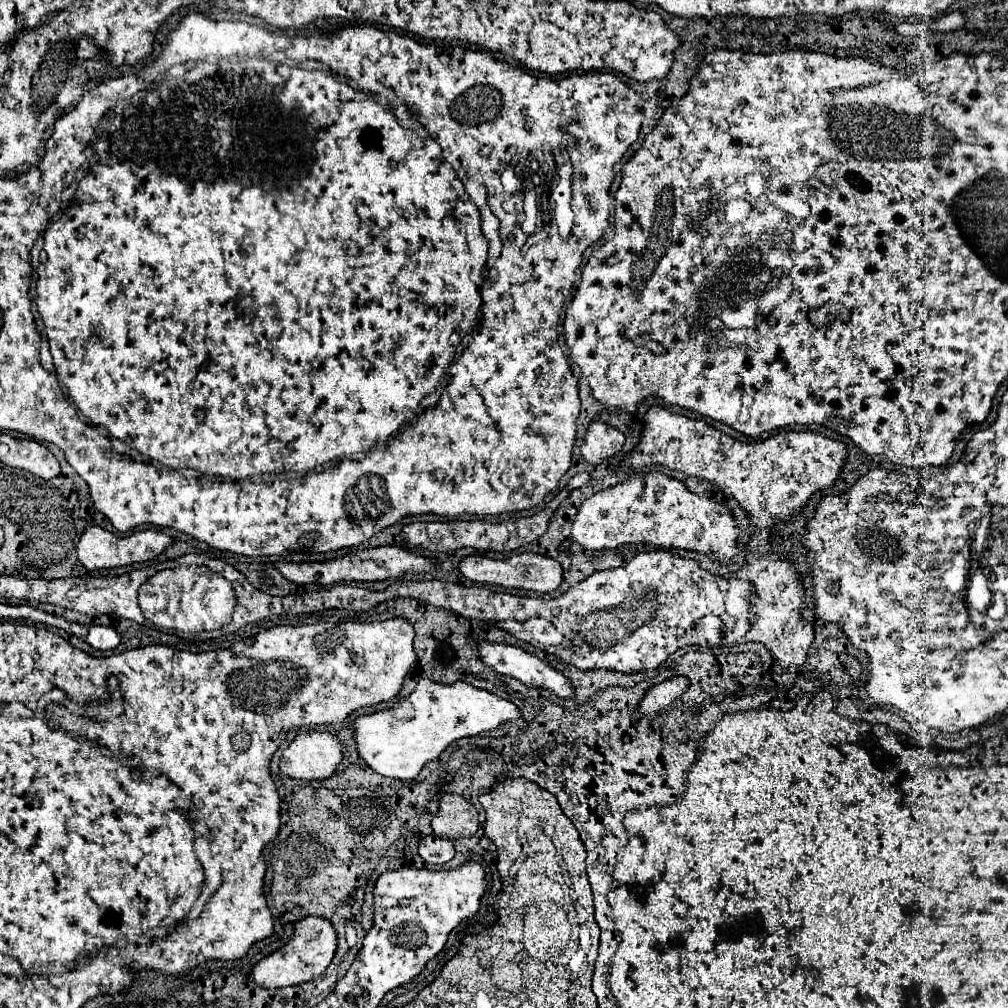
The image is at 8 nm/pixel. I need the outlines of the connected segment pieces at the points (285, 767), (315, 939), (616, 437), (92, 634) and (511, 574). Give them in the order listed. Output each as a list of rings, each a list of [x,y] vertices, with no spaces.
[[[307,731],[283,751],[279,769],[291,779],[327,779],[341,761],[341,743],[333,733]]]
[[[303,917],[295,923],[295,933],[287,941],[287,945],[283,945],[281,949],[263,957],[261,961],[257,961],[253,965],[253,969],[249,973],[249,981],[255,983],[257,987],[265,987],[265,989],[289,987],[289,985],[299,985],[299,983],[311,981],[327,969],[327,965],[333,959],[335,949],[337,949],[337,933],[335,933],[333,925],[321,917]]]
[[[593,421],[581,443],[581,455],[587,463],[599,465],[605,459],[617,455],[621,451],[623,443],[625,443],[625,435],[619,429],[607,425],[603,421]]]
[[[91,625],[85,641],[97,651],[105,651],[105,649],[115,649],[119,645],[119,635],[117,635],[117,631],[113,627]]]
[[[519,553],[507,559],[491,559],[485,555],[469,555],[461,559],[459,571],[479,583],[489,583],[489,585],[501,585],[501,587],[515,587],[515,589],[527,589],[527,591],[537,591],[537,593],[549,593],[559,587],[563,581],[563,569],[557,561],[537,555],[537,553]]]

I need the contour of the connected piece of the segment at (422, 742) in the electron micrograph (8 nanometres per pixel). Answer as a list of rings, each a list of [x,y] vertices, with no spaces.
[[[419,679],[415,691],[395,707],[357,717],[353,723],[353,739],[359,757],[371,769],[385,777],[411,781],[427,761],[437,759],[453,741],[491,731],[503,721],[517,719],[517,715],[519,711],[513,703],[465,681],[443,685],[431,679]]]

